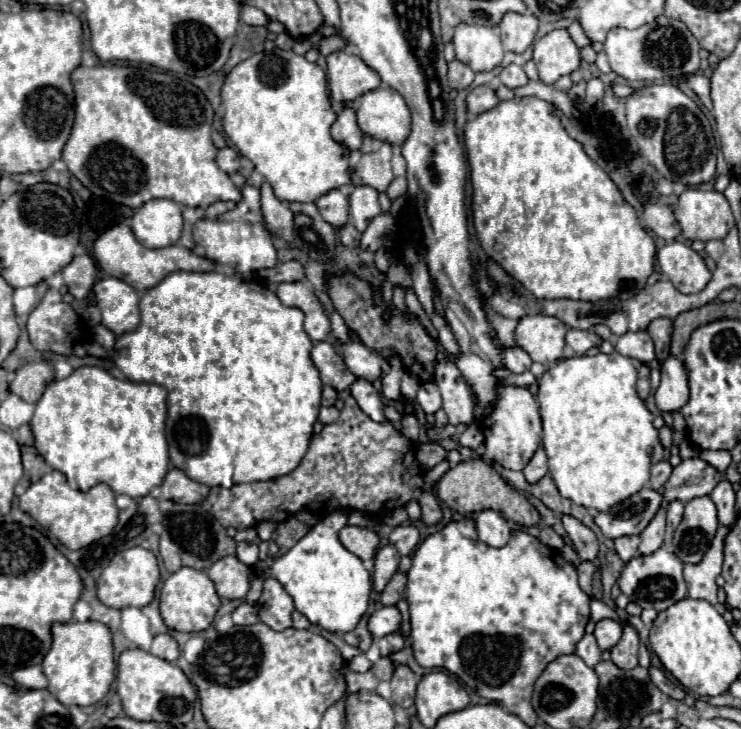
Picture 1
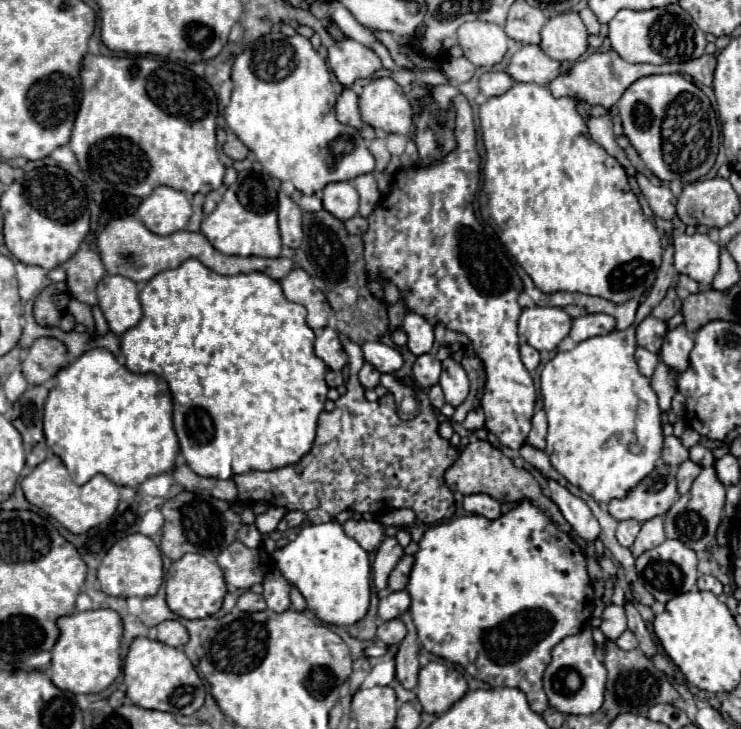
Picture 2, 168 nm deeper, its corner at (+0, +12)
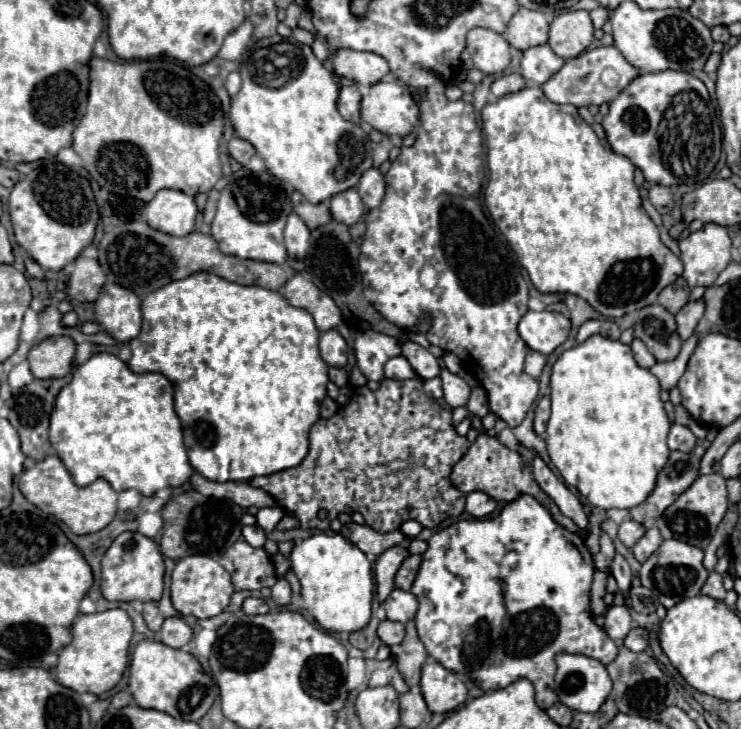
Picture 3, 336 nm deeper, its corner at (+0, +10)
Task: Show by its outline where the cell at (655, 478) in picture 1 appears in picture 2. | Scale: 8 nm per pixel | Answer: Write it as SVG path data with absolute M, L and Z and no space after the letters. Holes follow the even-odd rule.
M668 436L668 438L664 440L662 460L664 460L666 464L678 466L678 464L682 464L684 460L688 460L688 448L682 446L682 440L680 440L680 438L676 438L676 436Z

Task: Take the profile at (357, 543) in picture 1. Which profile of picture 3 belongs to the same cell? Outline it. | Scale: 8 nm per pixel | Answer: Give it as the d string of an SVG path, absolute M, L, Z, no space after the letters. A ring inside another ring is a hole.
M348 522L342 526L340 534L344 538L348 538L350 542L354 542L364 554L382 554L384 550L400 544L404 540L404 534L400 530L388 532L388 534L380 534L376 530L372 530L370 526L360 526L356 522Z

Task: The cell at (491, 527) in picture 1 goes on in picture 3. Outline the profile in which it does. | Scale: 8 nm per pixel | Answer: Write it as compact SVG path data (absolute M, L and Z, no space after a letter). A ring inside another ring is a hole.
M472 492L466 496L466 512L474 518L484 518L490 516L496 508L496 500L492 500L484 492Z

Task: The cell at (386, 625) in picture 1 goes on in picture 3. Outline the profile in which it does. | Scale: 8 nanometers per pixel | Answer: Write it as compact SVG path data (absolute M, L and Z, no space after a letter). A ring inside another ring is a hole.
M396 588L386 598L384 608L386 608L388 620L396 620L396 622L406 624L410 618L414 618L414 614L418 610L418 600L416 600L416 596L412 592Z

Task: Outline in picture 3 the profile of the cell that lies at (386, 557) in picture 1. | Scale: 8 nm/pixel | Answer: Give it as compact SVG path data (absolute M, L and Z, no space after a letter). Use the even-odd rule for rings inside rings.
M392 546L378 556L374 566L374 578L376 578L376 596L380 602L384 602L388 594L394 590L394 574L398 572L406 556L408 556L408 550L404 550L402 546Z

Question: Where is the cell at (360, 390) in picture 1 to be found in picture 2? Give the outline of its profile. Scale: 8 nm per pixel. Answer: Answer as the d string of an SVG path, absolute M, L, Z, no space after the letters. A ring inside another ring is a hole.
M364 364L360 370L360 382L364 388L374 388L380 384L380 372L376 368L372 368L372 364Z

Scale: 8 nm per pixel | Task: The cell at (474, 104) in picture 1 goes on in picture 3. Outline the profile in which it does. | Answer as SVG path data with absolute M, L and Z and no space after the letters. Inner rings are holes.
M506 74L506 76L500 76L500 78L496 78L496 80L492 82L490 92L500 98L500 96L504 96L504 94L518 92L518 90L522 90L524 86L526 86L526 82L524 82L524 78L520 78L520 74Z

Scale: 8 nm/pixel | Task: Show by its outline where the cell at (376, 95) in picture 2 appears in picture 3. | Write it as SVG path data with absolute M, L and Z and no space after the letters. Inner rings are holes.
M384 78L370 86L370 92L362 98L360 112L362 112L362 120L368 122L378 132L388 134L388 136L406 136L416 128L420 110L412 98L408 86L404 86L402 82L396 82L392 78Z

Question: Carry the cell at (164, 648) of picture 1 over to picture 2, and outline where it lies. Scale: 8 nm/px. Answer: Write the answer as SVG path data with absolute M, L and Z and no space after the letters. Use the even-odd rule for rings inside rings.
M164 620L156 628L158 628L158 640L168 646L174 646L174 648L184 646L190 638L188 630L178 620Z

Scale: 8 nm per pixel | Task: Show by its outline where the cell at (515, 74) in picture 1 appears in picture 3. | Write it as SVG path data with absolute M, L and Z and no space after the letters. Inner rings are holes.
M542 44L524 52L520 74L528 84L542 86L544 82L548 82L548 78L552 78L552 74L560 70L560 66L564 66L564 60L556 56L548 44Z

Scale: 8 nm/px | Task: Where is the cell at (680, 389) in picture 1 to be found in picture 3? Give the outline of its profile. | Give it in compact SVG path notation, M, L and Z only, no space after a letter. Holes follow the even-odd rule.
M702 300L688 302L688 304L676 314L676 324L678 324L676 332L680 334L680 340L682 340L682 342L686 342L686 340L694 334L696 324L698 324L698 320L702 318L702 314L704 314L704 304L702 304Z

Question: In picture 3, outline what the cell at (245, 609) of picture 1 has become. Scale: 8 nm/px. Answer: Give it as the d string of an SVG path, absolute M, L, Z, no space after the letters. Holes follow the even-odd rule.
M246 598L242 608L244 608L246 614L266 614L266 612L270 612L266 600L262 600L262 598Z

